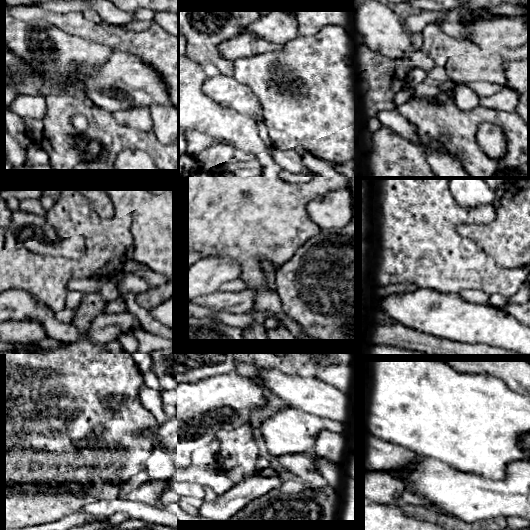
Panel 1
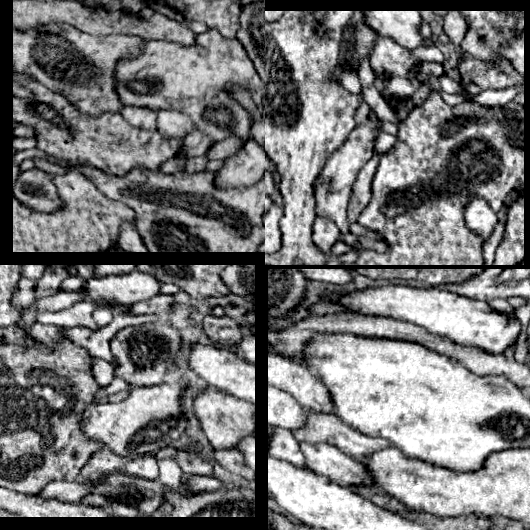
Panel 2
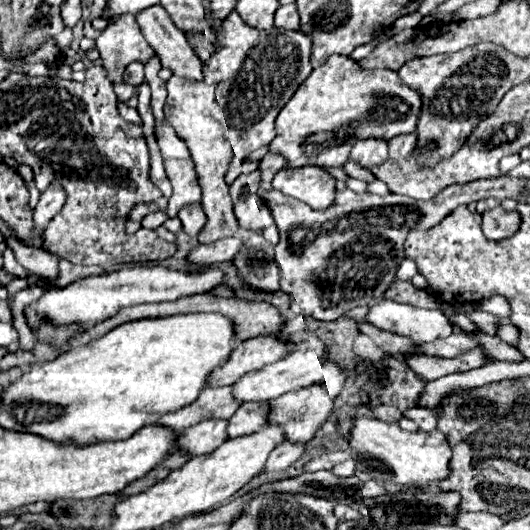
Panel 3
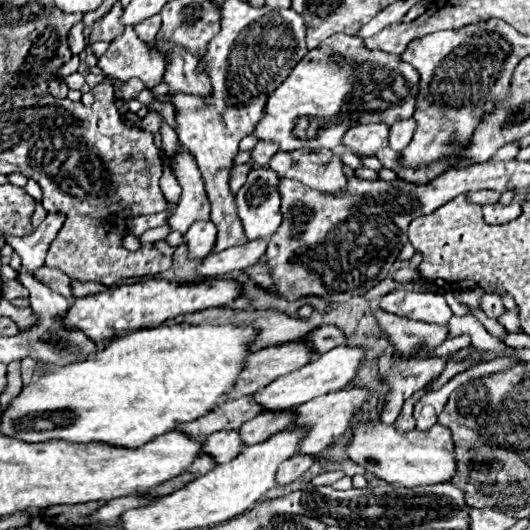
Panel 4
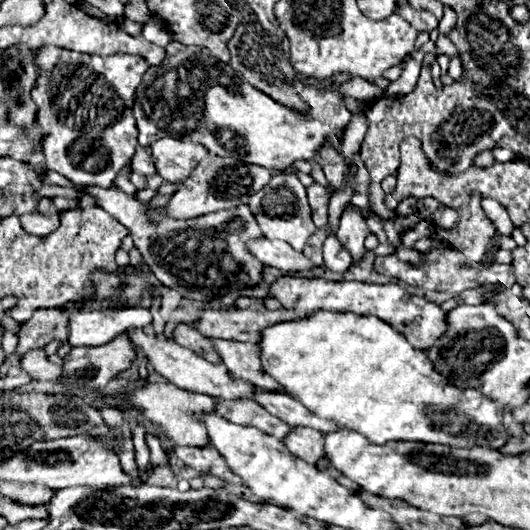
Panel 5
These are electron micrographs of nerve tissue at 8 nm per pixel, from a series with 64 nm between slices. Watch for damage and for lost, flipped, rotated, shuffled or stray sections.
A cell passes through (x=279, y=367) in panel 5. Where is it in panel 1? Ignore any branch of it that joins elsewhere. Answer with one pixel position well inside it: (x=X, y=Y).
(x=474, y=423)

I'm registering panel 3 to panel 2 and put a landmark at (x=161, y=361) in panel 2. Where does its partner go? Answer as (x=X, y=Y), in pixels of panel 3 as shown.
(x=359, y=388)

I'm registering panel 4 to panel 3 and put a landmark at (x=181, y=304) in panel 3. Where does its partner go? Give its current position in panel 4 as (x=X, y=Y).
(x=175, y=322)

